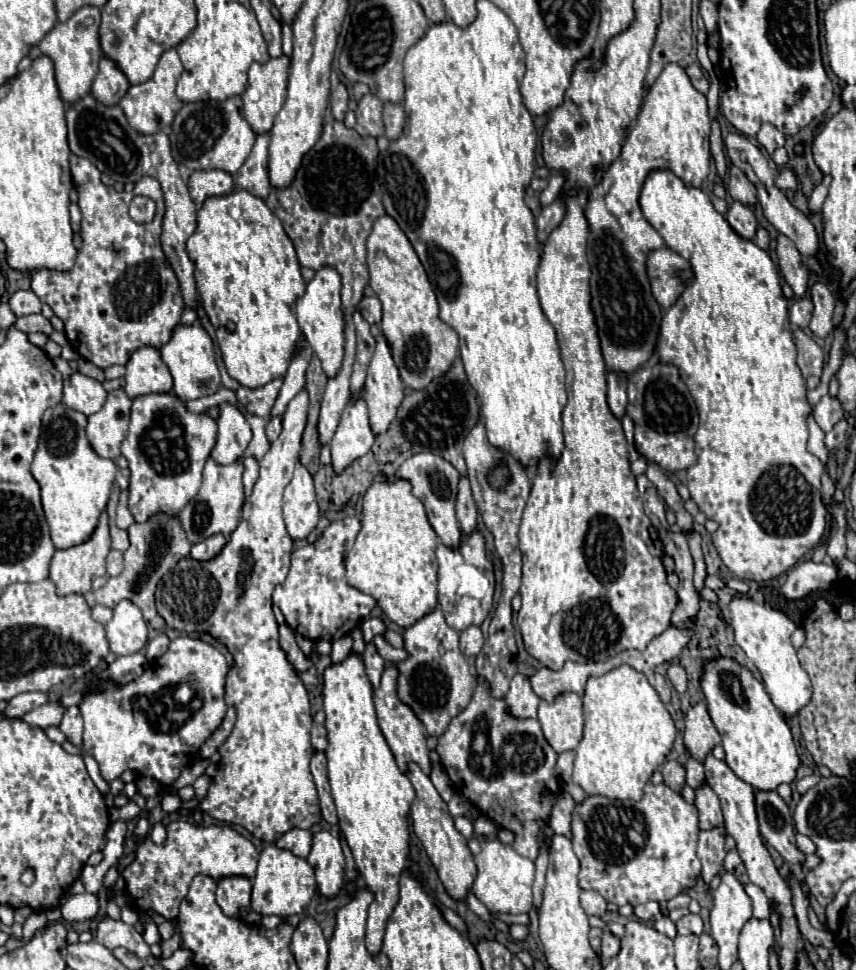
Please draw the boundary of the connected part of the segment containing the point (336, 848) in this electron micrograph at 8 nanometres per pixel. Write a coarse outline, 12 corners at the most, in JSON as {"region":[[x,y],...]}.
{"region":[[316,833],[308,863],[320,895],[336,897],[344,885],[340,839]]}

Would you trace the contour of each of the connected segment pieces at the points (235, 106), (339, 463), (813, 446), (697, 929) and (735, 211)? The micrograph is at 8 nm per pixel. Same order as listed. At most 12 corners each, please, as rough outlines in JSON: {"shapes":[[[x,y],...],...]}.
{"shapes":[[[242,99],[186,103],[176,163],[234,175],[256,141]],[[362,397],[350,401],[330,443],[342,473],[374,443]],[[808,419],[808,451],[824,465],[830,451],[824,445],[824,431]],[[684,915],[676,921],[678,935],[700,935],[700,915]],[[732,203],[726,221],[742,239],[754,239],[758,221],[754,213]]]}

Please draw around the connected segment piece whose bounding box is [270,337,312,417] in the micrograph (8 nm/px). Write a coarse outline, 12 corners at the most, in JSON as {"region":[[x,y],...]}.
{"region":[[304,337],[302,353],[292,357],[284,385],[270,409],[270,417],[282,415],[288,401],[304,389],[306,365],[312,349]]}

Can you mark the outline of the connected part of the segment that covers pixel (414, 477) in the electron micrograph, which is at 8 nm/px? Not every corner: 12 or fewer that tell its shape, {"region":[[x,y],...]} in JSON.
{"region":[[418,453],[396,477],[412,485],[442,545],[462,537],[454,501],[458,471],[434,453]]}

